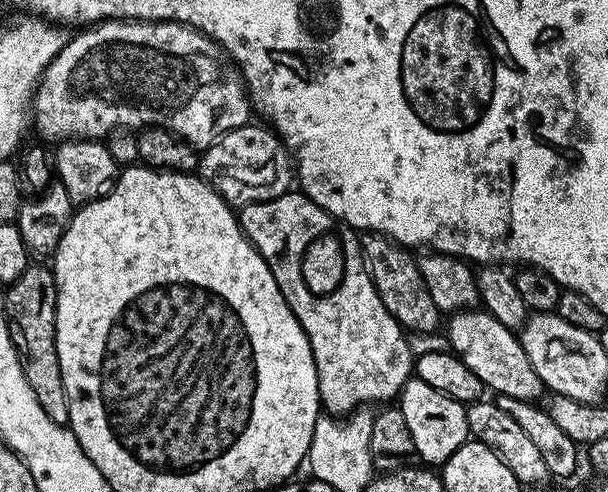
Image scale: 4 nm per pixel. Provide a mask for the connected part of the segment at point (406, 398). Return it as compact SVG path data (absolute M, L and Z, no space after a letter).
M417 378L407 380L400 393L400 407L408 422L408 430L412 433L412 442L416 442L419 461L430 466L441 466L461 444L467 443L470 436L467 405L461 404L456 398L448 398L448 394L440 394L440 390L432 390L428 382Z

